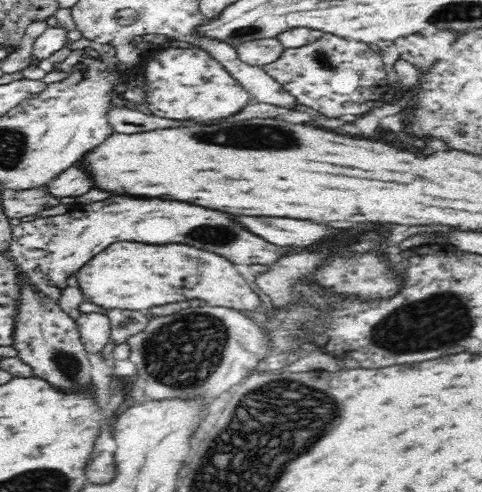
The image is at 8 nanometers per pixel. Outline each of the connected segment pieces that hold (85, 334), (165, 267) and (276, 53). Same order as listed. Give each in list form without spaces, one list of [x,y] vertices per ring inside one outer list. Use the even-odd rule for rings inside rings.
[[[82,313],[78,320],[79,335],[88,353],[98,354],[109,343],[110,319],[107,314]]]
[[[116,242],[110,244],[110,248],[102,250],[94,260],[86,263],[78,270],[78,286],[84,296],[84,300],[102,307],[106,310],[134,310],[149,311],[156,306],[182,302],[182,300],[204,300],[209,306],[220,306],[236,310],[260,310],[260,296],[252,291],[246,280],[238,273],[234,263],[227,258],[204,252],[200,248],[192,248],[186,244],[138,244],[138,242]]]
[[[277,37],[249,40],[235,46],[238,58],[242,62],[257,67],[278,60],[284,49]]]

